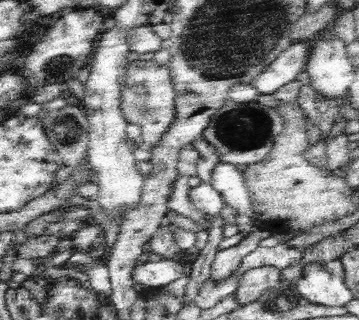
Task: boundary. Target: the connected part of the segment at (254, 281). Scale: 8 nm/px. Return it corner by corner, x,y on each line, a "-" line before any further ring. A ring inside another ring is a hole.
254,267
243,272
236,290
238,301
244,304
256,301
264,292
283,287
283,270
277,267

